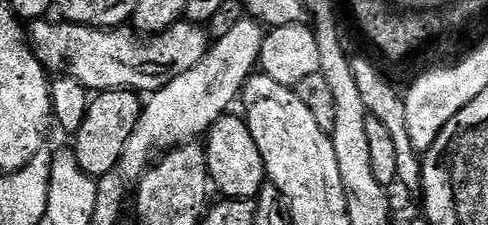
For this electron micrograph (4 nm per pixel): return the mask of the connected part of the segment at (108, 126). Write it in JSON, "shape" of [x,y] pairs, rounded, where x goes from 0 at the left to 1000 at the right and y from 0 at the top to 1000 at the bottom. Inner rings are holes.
{"shape":[[[266,400],[205,409],[191,440],[186,462],[182,449],[174,467],[168,551],[160,582],[150,591],[148,671],[170,764],[178,764],[186,791],[207,791],[236,760],[234,747],[246,711],[250,644],[256,636],[275,538],[283,524],[287,444]]]}

